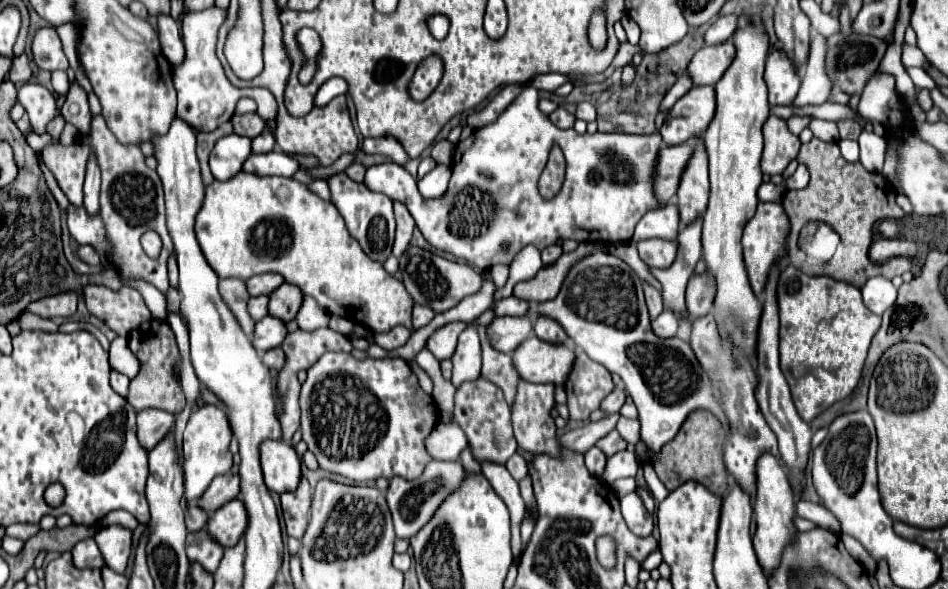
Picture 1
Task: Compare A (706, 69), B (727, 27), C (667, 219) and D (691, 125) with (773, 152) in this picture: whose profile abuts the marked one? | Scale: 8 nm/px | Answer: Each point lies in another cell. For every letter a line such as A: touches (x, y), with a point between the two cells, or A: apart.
A: apart
B: apart
C: apart
D: apart

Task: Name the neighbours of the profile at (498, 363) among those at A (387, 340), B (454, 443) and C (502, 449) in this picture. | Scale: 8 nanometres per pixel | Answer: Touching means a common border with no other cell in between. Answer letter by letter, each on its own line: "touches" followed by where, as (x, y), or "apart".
A: apart
B: apart
C: touches (499, 387)

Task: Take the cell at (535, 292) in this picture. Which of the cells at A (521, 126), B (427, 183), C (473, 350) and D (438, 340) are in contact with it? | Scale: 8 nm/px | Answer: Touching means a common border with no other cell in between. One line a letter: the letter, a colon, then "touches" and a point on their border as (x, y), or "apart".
A: touches (588, 241)
B: apart
C: apart
D: apart

